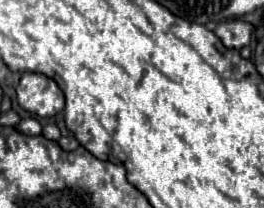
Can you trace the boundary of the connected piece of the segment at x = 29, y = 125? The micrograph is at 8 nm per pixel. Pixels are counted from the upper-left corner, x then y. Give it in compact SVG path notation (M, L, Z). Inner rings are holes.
M27 117L27 119L21 119L21 123L19 123L19 127L17 127L19 131L23 131L25 135L41 135L41 123L35 119L35 117Z

